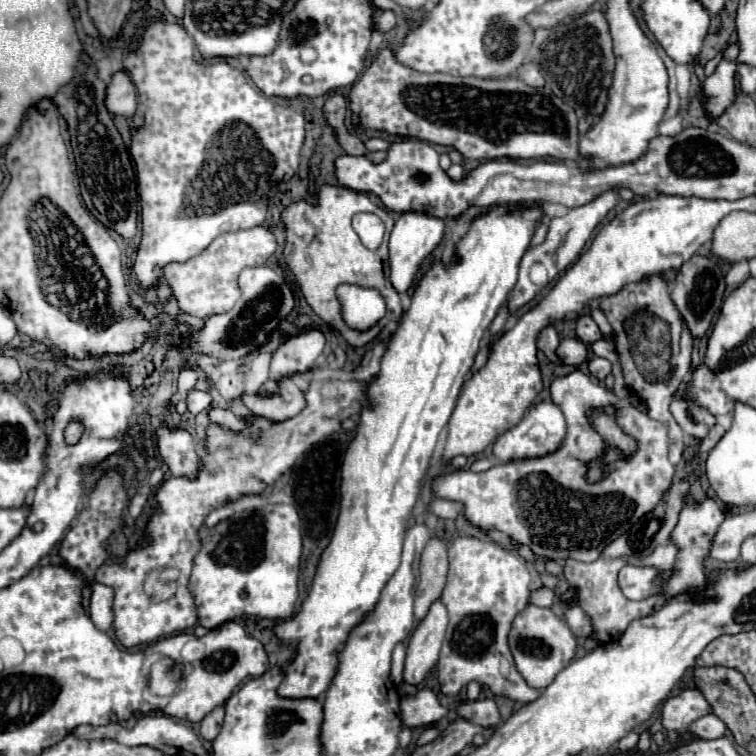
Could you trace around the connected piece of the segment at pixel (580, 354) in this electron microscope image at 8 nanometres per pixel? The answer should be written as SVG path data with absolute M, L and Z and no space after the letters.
M563 339L557 347L557 357L561 359L563 365L577 367L581 361L589 357L589 349L577 339Z

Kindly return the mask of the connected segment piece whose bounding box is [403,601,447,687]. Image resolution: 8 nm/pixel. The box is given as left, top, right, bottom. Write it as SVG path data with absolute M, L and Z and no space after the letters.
M435 601L427 613L427 617L415 627L409 647L403 681L407 685L421 685L431 667L437 663L441 643L447 631L447 609L441 601Z

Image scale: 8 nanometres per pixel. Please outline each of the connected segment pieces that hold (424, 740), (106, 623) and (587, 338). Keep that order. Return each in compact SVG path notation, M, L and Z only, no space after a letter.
M435 725L427 727L427 729L425 729L425 731L419 735L419 739L417 739L417 747L421 747L421 745L427 745L427 743L435 741L439 735L441 735L441 729L437 729Z
M93 583L91 589L93 589L91 619L99 629L107 631L113 623L113 597L115 597L115 591L107 585L101 585L101 583Z
M581 315L577 319L577 327L575 327L575 333L577 337L583 341L583 343L593 343L597 339L601 339L601 333L599 333L599 327L593 323L593 319L589 315Z

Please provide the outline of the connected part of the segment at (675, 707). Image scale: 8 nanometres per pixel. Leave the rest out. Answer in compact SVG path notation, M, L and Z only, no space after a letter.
M685 689L681 695L667 699L663 705L663 727L669 741L677 741L679 733L687 733L687 727L709 711L711 707L707 707L707 701L697 689Z

